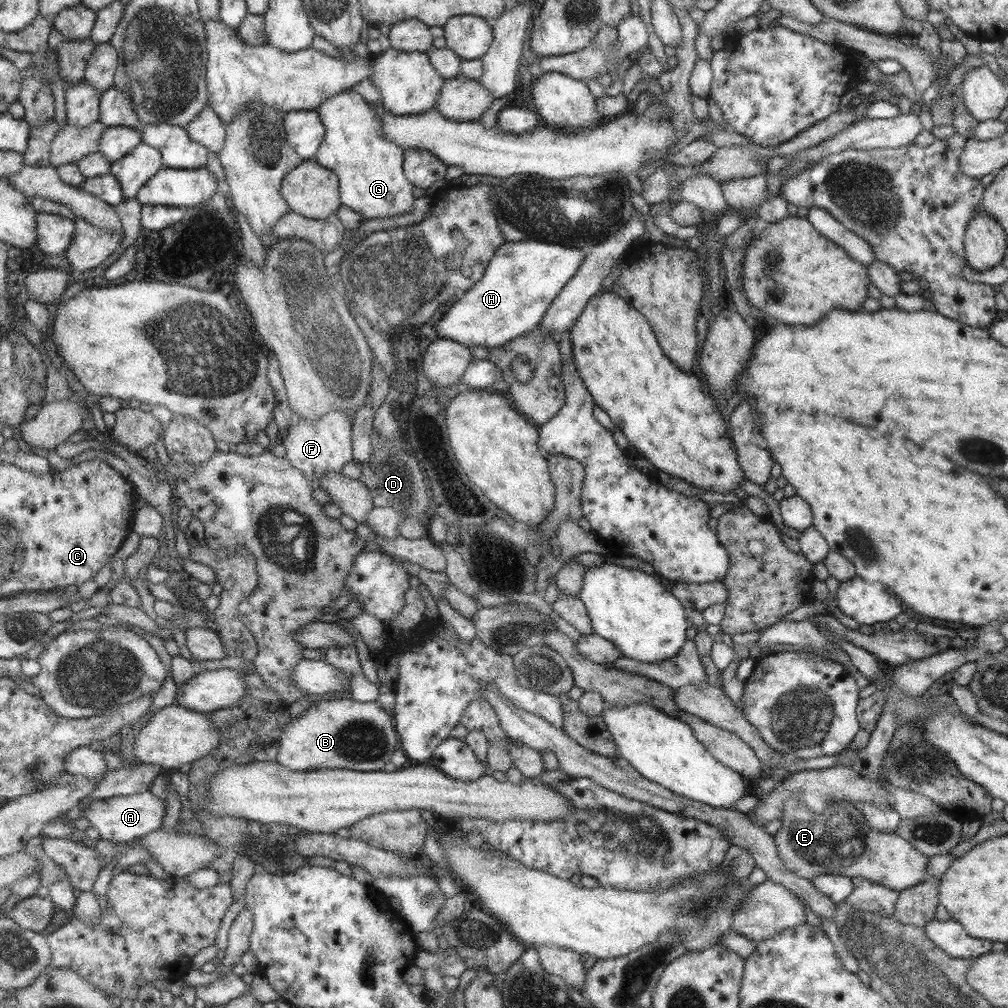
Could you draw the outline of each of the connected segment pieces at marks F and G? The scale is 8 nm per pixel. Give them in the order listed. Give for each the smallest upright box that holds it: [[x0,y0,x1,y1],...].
[[277,412,353,482],[313,91,413,221]]

